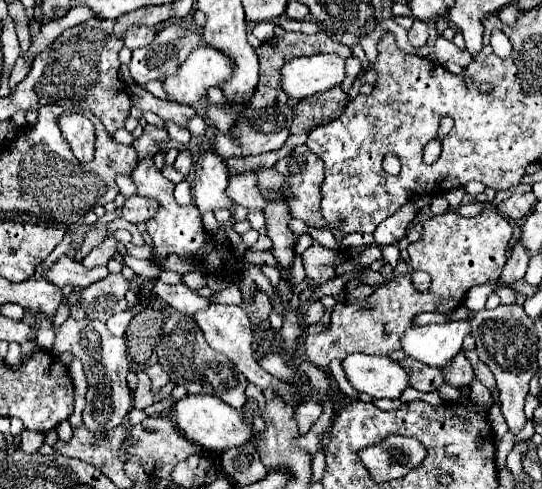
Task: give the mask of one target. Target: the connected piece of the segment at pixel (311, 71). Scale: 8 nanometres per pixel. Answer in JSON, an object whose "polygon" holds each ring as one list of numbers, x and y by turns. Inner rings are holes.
{"polygon":[[315,54,287,62,281,72,283,90,293,98,321,94,345,80,345,58,339,54]]}

